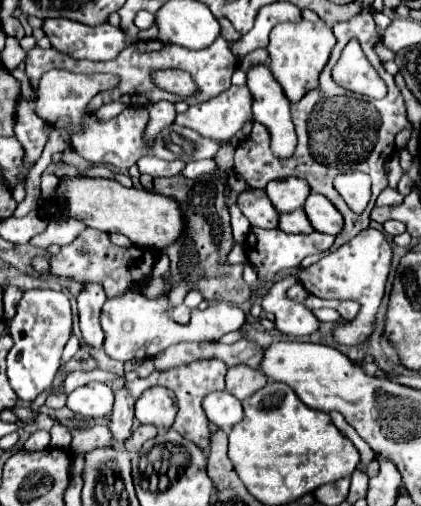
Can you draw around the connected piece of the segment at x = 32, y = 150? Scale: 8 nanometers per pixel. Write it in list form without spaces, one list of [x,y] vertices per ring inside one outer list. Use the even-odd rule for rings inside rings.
[[[20,98],[20,104],[16,108],[16,138],[26,150],[26,162],[36,162],[48,142],[50,126],[34,116],[32,104],[28,104],[24,98]]]

